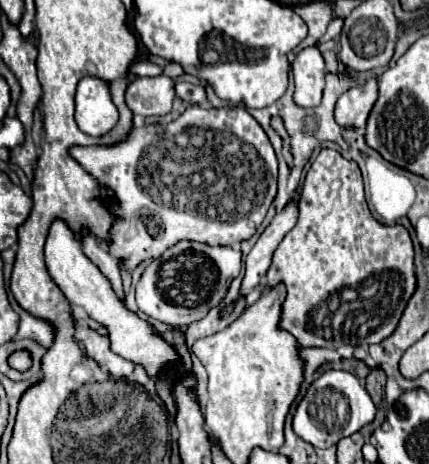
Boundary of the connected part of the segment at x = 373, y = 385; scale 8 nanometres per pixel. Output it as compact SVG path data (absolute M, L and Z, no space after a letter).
M380 367L372 369L368 373L368 377L366 377L366 389L368 389L368 393L370 393L370 397L372 397L374 403L380 403L382 401L384 385L386 385L386 373Z

